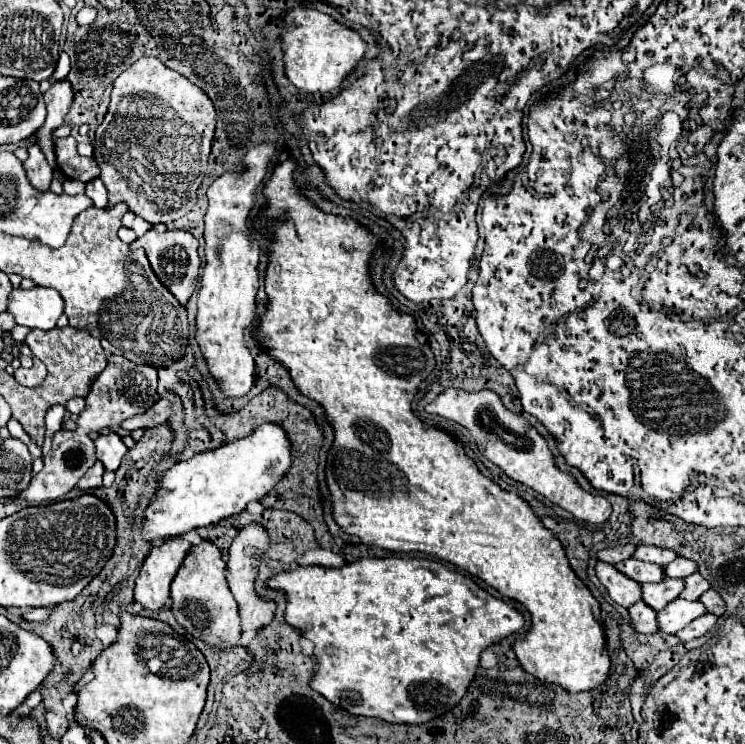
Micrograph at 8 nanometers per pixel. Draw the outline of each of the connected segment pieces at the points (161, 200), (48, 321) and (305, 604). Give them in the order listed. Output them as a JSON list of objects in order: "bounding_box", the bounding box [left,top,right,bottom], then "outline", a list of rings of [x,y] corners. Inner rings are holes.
[{"bounding_box":[94,57,216,225],"outline":[[[142,57],[138,59],[136,63],[130,65],[130,69],[126,69],[124,73],[118,75],[118,79],[114,81],[114,87],[112,87],[112,93],[110,93],[110,107],[108,107],[108,113],[102,121],[102,125],[96,129],[96,139],[94,139],[94,159],[98,161],[100,165],[100,179],[104,183],[104,187],[108,189],[108,201],[110,201],[110,207],[114,203],[128,203],[130,211],[136,213],[138,217],[144,217],[148,223],[164,223],[164,225],[170,225],[174,223],[176,219],[184,217],[198,201],[198,195],[196,191],[200,189],[202,185],[202,179],[206,177],[206,169],[208,169],[208,157],[210,157],[210,149],[212,149],[212,141],[214,141],[214,131],[216,131],[216,107],[212,103],[212,99],[194,83],[188,83],[188,79],[166,67],[164,63],[160,63],[158,59],[154,57]]]},{"bounding_box":[8,287,64,331],"outline":[[[18,287],[10,295],[8,311],[14,315],[18,325],[50,331],[64,313],[64,299],[58,291],[48,287],[34,287],[28,291]]]},{"bounding_box":[268,557,526,723],"outline":[[[368,557],[368,559],[360,559],[354,563],[348,563],[344,567],[338,569],[328,569],[328,567],[298,567],[298,569],[290,569],[284,573],[274,575],[268,581],[270,587],[274,589],[282,589],[286,591],[288,597],[288,607],[286,607],[286,621],[292,627],[302,629],[302,635],[306,639],[310,639],[316,647],[314,647],[314,655],[318,659],[320,669],[316,671],[314,679],[312,679],[312,689],[318,691],[320,695],[324,695],[328,701],[332,701],[334,705],[346,709],[352,715],[364,715],[364,717],[378,717],[382,721],[388,723],[428,723],[434,717],[440,717],[444,713],[448,713],[452,707],[456,707],[464,693],[468,691],[470,683],[474,681],[474,675],[480,667],[480,653],[494,645],[496,641],[502,641],[508,635],[520,633],[526,625],[524,615],[510,603],[492,597],[488,591],[484,591],[482,587],[478,587],[470,577],[448,569],[446,565],[432,561],[432,559],[420,559],[420,557],[384,557],[384,559],[376,559],[376,557]]]}]

